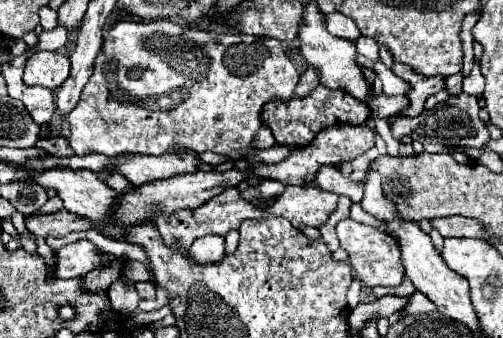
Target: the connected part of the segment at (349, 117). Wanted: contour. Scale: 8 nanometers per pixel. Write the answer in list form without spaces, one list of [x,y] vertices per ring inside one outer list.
[[[316,86],[308,96],[304,98],[292,98],[290,102],[274,100],[268,102],[262,110],[262,120],[270,126],[274,138],[278,144],[284,146],[306,146],[314,140],[314,136],[336,124],[364,124],[370,118],[370,106],[366,102],[358,102],[352,94],[346,94],[346,90],[326,90],[326,86]]]

